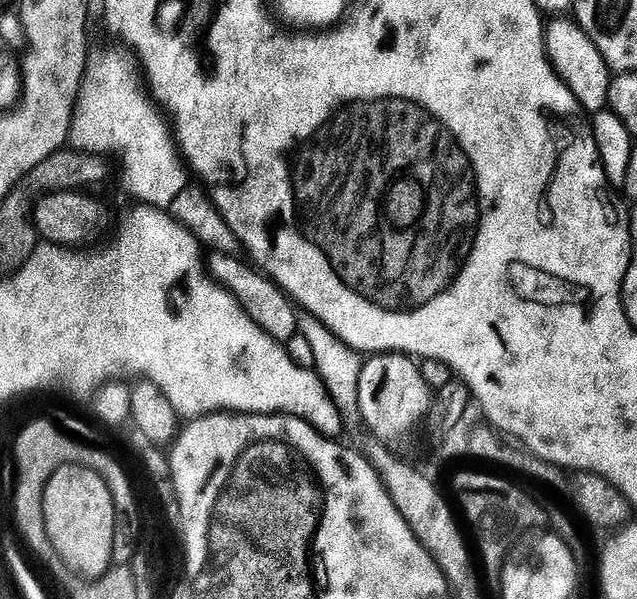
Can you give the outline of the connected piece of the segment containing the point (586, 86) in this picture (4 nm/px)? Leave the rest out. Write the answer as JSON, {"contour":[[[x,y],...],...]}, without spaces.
{"contour":[[[555,19],[546,26],[545,40],[547,43],[547,57],[551,60],[551,66],[555,73],[567,86],[577,103],[588,114],[602,113],[608,108],[610,83],[613,78],[613,70],[605,63],[601,51],[585,35],[585,31],[579,28],[574,20]]]}

